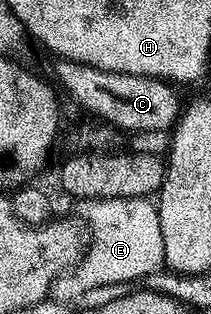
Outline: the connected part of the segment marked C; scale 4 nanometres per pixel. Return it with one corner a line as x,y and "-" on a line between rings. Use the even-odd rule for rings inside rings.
73,60
55,61
52,72
56,75
55,83
68,91
68,96
76,104
81,104
92,116
97,116
97,121
111,126
121,133
124,132
164,132
175,125
180,118
182,103
176,97
177,89
167,80
158,80
155,76
135,76
134,74
122,74
121,72
111,72
110,70
98,70
89,64
79,64

